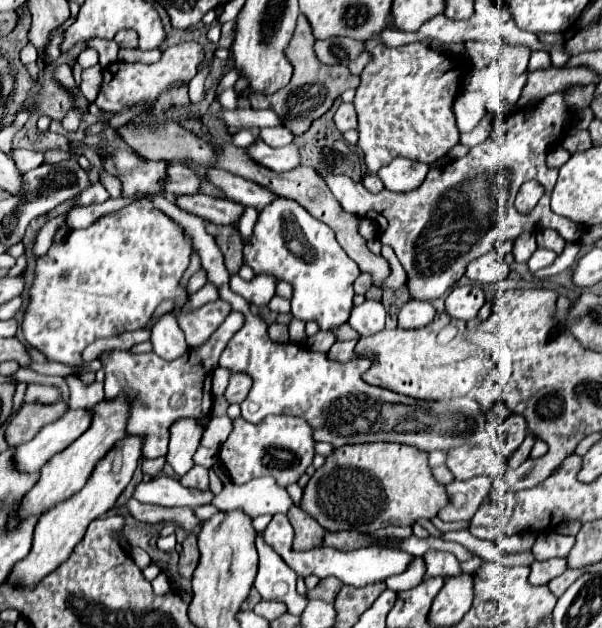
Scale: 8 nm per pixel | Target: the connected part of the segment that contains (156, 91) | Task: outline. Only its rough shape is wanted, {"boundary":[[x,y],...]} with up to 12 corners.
{"boundary":[[195,41],[165,49],[153,65],[111,63],[99,109],[149,111],[189,103],[187,85],[205,59]]}

